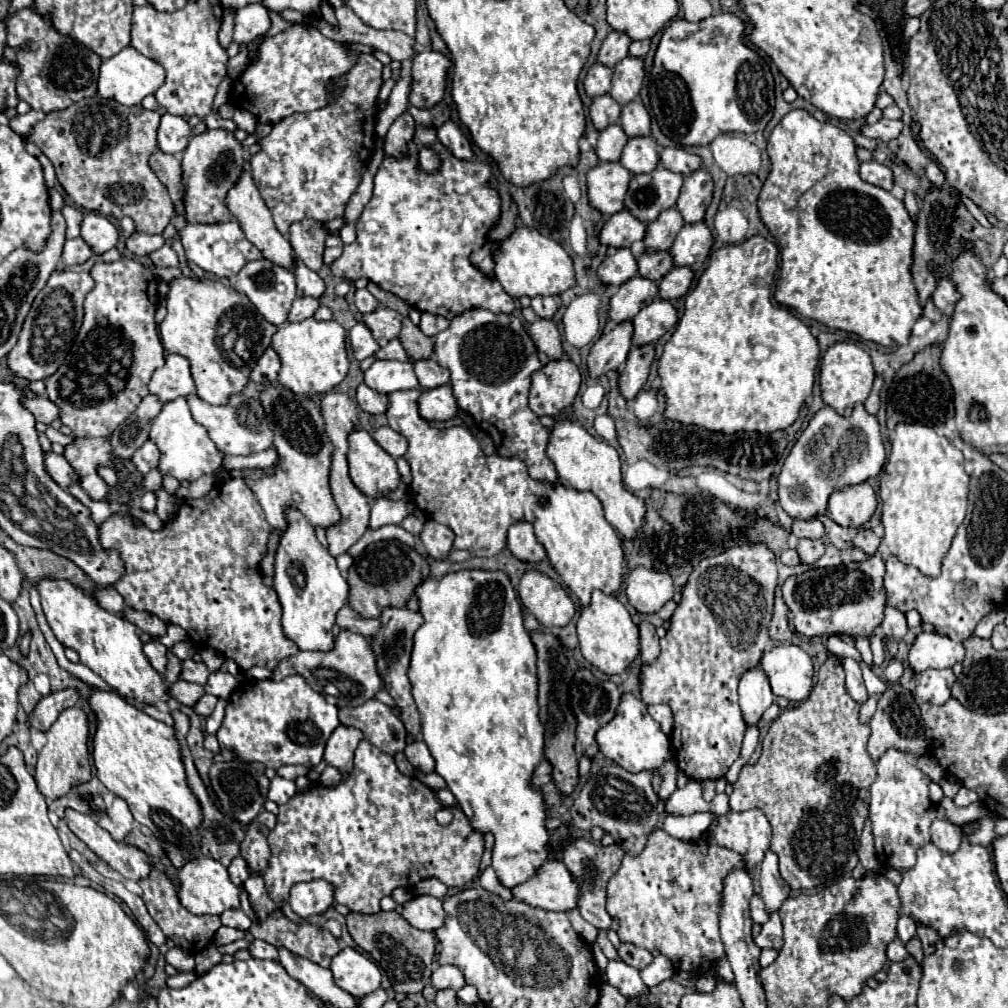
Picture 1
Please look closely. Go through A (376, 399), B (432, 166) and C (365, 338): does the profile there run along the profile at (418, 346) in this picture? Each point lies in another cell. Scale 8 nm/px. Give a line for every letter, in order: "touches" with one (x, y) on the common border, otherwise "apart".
A: apart
B: apart
C: apart

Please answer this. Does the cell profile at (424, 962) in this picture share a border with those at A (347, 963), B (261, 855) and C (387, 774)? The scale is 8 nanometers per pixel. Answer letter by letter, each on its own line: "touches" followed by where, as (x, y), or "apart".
A: touches (378, 965)
B: apart
C: touches (366, 913)

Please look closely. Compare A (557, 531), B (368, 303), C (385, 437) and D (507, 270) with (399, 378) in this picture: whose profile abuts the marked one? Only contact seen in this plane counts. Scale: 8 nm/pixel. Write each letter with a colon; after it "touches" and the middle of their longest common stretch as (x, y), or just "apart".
A: touches (403, 389)
B: apart
C: apart
D: apart

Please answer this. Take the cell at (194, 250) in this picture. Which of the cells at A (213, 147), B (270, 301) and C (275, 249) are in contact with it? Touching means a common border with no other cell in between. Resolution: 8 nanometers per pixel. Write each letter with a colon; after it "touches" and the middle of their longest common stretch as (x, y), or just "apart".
A: touches (210, 223)
B: touches (244, 265)
C: touches (248, 238)

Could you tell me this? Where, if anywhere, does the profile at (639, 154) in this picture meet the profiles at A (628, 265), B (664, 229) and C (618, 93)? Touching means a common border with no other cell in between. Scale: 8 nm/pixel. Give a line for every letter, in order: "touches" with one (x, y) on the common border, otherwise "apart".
A: apart
B: apart
C: apart

